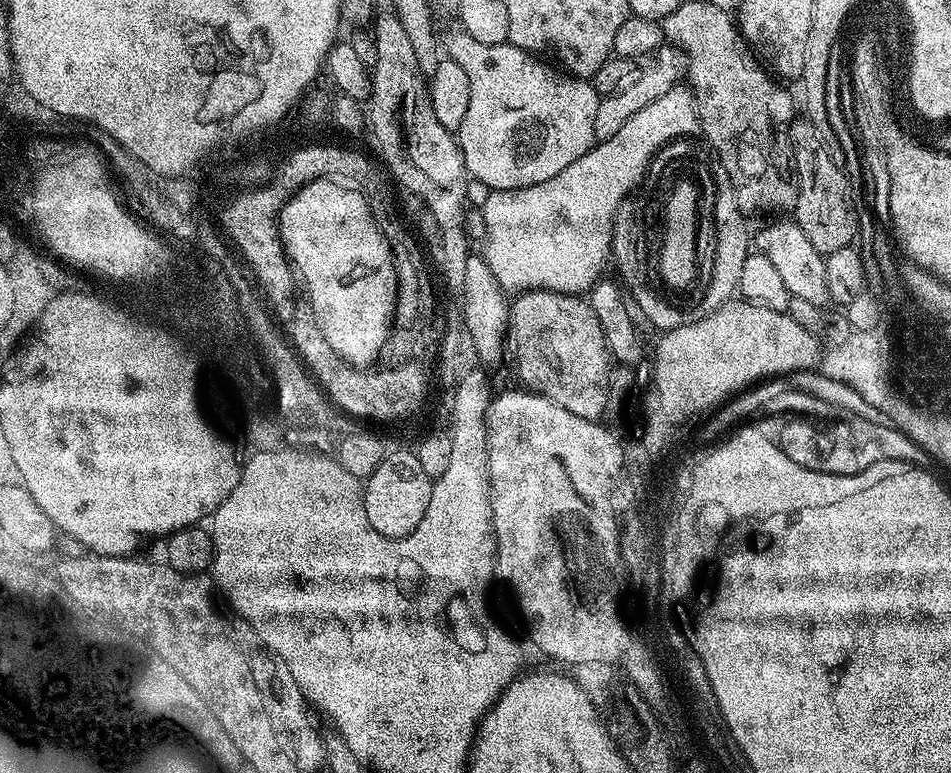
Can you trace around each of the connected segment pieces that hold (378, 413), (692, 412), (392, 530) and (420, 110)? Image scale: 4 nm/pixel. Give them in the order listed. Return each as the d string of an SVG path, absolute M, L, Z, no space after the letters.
M290 292L290 302L292 302L292 310L286 316L280 312L282 320L286 318L286 326L290 330L289 341L303 365L341 413L352 418L356 416L374 421L375 418L400 416L400 414L410 412L412 408L416 408L416 404L422 398L422 388L424 388L424 376L422 376L420 366L410 364L410 366L400 368L398 372L390 372L390 374L382 374L378 369L365 374L356 372L356 370L352 370L346 360L341 359L332 344L326 344L314 324L314 318L312 318L308 306L304 302L300 302L298 298L294 298L292 292Z
M747 302L736 303L722 305L717 312L698 321L695 327L687 328L681 323L679 327L665 331L660 336L662 338L656 344L654 365L659 369L664 404L675 417L688 416L691 421L695 421L719 408L733 394L739 394L757 382L784 378L794 372L810 372L821 363L825 354L824 345L813 329L794 322L787 312L766 310L766 306L754 306Z
M405 450L398 451L389 451L363 485L366 518L370 518L370 526L374 526L374 530L378 530L378 534L388 540L409 536L420 525L426 514L426 506L430 506L434 483L433 477L422 470L422 462L418 462L414 454Z
M392 10L377 11L374 16L376 28L376 65L370 68L372 77L372 114L370 110L370 130L376 138L380 156L384 159L383 167L400 176L399 187L405 193L417 196L426 207L432 211L432 220L440 227L440 240L444 243L444 252L452 258L459 255L460 242L464 236L464 216L460 211L464 208L464 199L468 196L470 177L464 155L460 149L457 137L438 122L434 114L434 106L429 92L429 81L418 70L417 55L414 54L413 44L409 41L405 27Z

